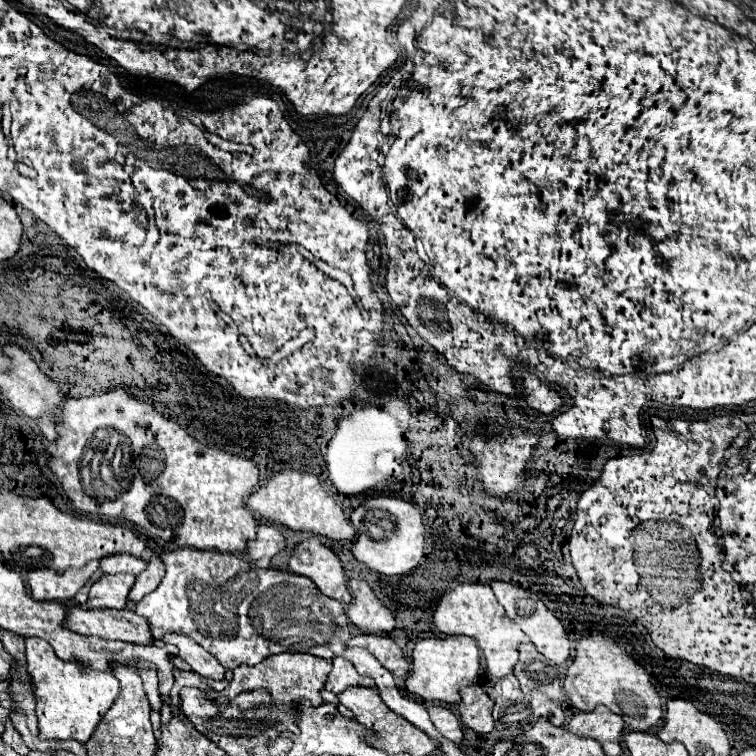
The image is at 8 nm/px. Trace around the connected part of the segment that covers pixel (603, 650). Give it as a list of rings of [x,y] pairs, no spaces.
[[[605,634],[583,636],[575,648],[575,658],[567,668],[563,678],[563,688],[571,706],[581,712],[589,712],[603,704],[611,712],[619,714],[631,730],[643,730],[657,726],[661,722],[661,698],[653,688],[649,674],[631,660],[631,656]]]

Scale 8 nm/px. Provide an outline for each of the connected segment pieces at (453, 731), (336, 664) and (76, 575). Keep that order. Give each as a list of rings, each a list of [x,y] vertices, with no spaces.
[[[429,706],[429,716],[431,716],[435,728],[445,738],[449,738],[451,742],[457,742],[457,744],[463,742],[463,730],[461,730],[459,720],[455,718],[455,714],[451,710],[441,708],[441,706]]]
[[[333,658],[331,662],[333,662],[333,670],[327,676],[325,690],[333,692],[333,694],[339,694],[339,692],[343,692],[349,686],[375,686],[373,680],[367,680],[367,678],[359,676],[349,660]]]
[[[91,560],[81,568],[67,568],[63,574],[57,574],[51,568],[31,570],[29,572],[31,596],[35,600],[57,600],[57,602],[73,600],[75,592],[91,578],[91,574],[97,568],[99,568],[99,562]]]

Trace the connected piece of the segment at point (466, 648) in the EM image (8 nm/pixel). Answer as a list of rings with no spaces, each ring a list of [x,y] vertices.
[[[447,636],[447,638],[425,638],[415,644],[413,668],[405,680],[405,690],[423,698],[425,702],[457,704],[459,688],[469,686],[479,674],[479,648],[475,640],[467,636]]]

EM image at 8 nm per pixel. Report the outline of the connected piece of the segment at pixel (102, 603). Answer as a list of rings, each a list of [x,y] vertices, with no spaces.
[[[103,574],[89,590],[89,608],[125,608],[127,594],[135,582],[133,574]]]

